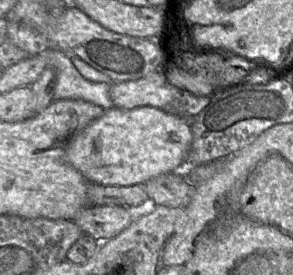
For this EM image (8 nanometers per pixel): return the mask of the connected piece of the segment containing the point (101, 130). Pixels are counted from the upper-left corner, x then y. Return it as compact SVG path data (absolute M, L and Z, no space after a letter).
M151 106L130 110L112 107L70 141L67 160L88 182L114 186L144 184L151 178L184 170L192 138L185 117Z

